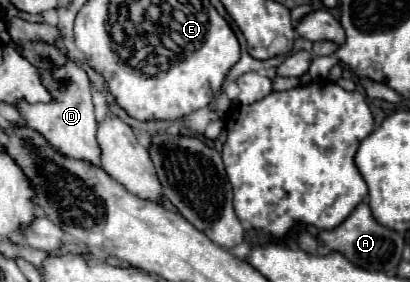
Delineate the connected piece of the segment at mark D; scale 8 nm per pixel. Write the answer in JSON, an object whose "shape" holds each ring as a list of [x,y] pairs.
{"shape":[[[34,41],[34,43],[22,43],[18,45],[18,53],[26,57],[42,77],[42,85],[46,85],[48,93],[52,95],[50,103],[28,103],[18,101],[16,109],[20,117],[38,133],[42,133],[52,147],[56,147],[62,155],[84,159],[90,163],[100,165],[100,149],[96,143],[96,119],[94,119],[94,105],[90,95],[90,79],[86,71],[70,61],[66,55],[58,51],[56,45]]]}

